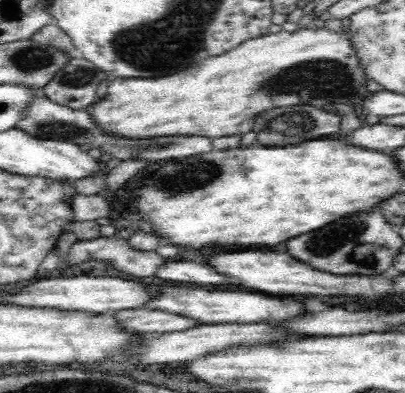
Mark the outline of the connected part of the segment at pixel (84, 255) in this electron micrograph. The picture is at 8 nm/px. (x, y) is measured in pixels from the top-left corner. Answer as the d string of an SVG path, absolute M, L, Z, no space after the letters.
M103 237L77 240L69 251L69 263L79 265L89 261L105 261L119 272L133 278L157 275L157 269L167 264L157 251L133 251L123 238Z

